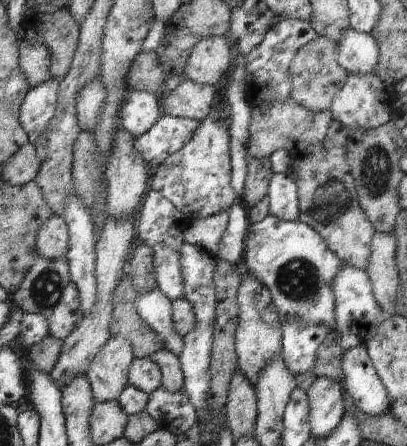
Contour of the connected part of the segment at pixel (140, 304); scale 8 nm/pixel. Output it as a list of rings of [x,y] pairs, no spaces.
[[[157,288],[150,293],[138,295],[135,301],[136,311],[166,345],[166,349],[179,356],[184,342],[174,329],[172,321],[172,302],[165,293]]]

